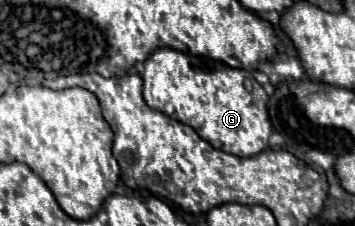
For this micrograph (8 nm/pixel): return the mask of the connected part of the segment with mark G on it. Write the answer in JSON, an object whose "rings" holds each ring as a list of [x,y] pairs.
{"rings":[[[156,49],[146,59],[144,101],[180,123],[190,125],[214,149],[238,157],[252,157],[268,147],[272,125],[268,119],[268,95],[252,77],[252,71],[232,69],[222,61],[188,55],[176,49]]]}

